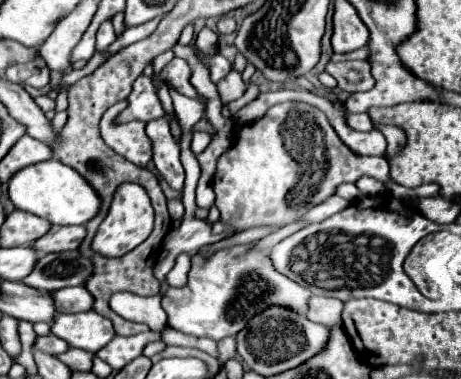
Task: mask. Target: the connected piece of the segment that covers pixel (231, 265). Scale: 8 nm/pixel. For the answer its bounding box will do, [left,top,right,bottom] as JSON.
[162,243,312,341]

